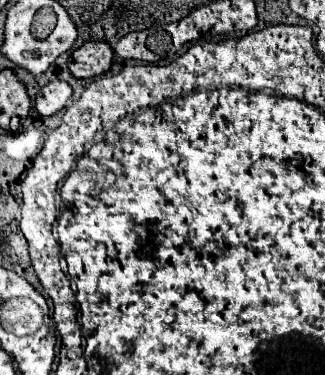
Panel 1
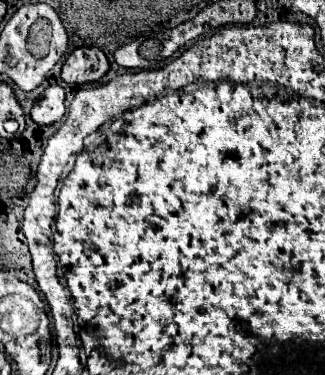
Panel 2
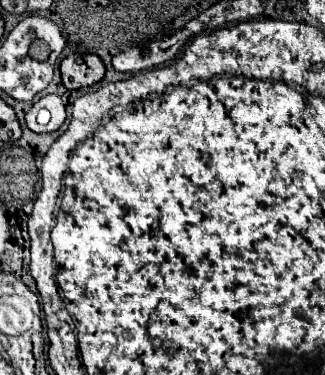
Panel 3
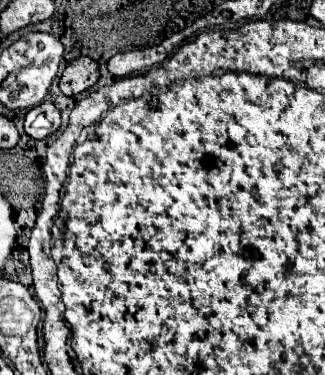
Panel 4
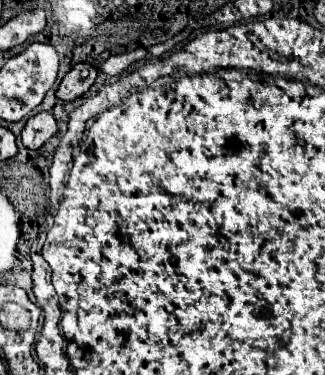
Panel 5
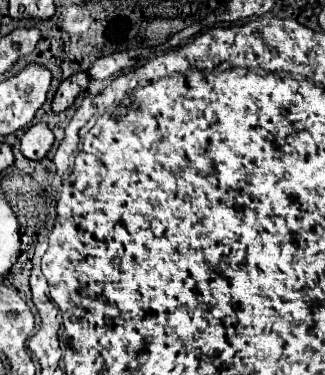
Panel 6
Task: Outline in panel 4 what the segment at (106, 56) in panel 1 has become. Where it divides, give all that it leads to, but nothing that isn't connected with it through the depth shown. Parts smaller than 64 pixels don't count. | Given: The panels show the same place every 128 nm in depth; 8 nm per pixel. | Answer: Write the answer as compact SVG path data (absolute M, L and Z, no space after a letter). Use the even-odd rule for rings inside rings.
M78 58L70 62L60 78L60 90L66 96L76 96L88 88L92 88L100 78L100 68L90 58Z

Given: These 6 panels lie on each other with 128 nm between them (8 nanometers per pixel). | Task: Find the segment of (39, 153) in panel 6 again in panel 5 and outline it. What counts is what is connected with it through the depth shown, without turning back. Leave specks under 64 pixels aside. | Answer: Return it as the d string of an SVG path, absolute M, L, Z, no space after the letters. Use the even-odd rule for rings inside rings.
M38 112L28 118L22 130L22 142L26 148L40 148L58 132L58 122L50 112Z

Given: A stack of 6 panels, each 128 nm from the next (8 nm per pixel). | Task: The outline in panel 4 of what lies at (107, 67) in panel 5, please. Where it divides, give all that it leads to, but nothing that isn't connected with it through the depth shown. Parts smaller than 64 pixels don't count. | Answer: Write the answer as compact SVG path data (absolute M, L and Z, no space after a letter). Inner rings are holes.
M154 46L152 48L142 48L142 50L130 50L130 52L120 52L108 60L108 70L114 76L128 76L138 70L146 70L150 66L160 64L166 58L166 54L156 56Z

